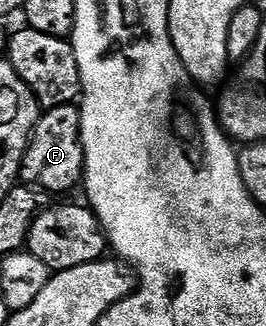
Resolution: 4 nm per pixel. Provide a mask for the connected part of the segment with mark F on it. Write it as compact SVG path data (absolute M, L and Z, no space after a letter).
M74 103L52 105L39 116L22 156L21 184L47 189L50 193L66 193L69 189L79 188L82 180L82 136L78 111L79 106Z

